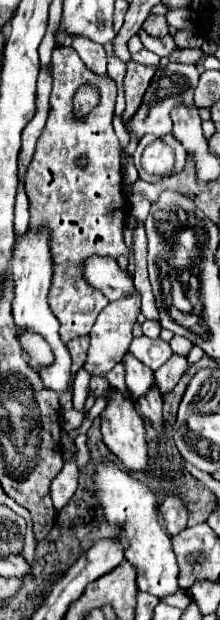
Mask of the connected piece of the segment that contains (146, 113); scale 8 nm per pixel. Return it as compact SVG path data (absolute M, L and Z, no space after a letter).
M170 63L164 69L158 69L156 75L152 77L150 87L146 89L146 95L142 99L142 105L138 107L138 113L134 113L134 117L128 121L128 131L134 133L138 139L142 139L144 135L156 135L156 137L164 137L166 133L170 133L172 129L172 119L170 119L170 111L174 105L178 103L194 103L194 89L198 85L198 71L194 65L182 65L182 63Z

